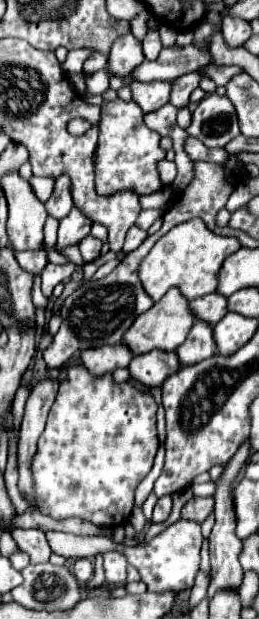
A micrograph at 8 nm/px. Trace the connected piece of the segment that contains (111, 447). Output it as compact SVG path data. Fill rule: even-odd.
M82 363L78 365L70 365L70 367L64 367L64 373L62 373L62 379L60 379L60 391L58 391L58 397L48 413L48 421L46 421L46 427L44 427L44 433L40 435L38 439L38 449L36 449L36 455L32 457L32 479L34 479L34 497L36 497L36 507L40 509L42 515L48 515L52 519L70 519L70 517L80 517L88 523L94 523L98 527L116 527L116 525L122 525L124 519L132 513L132 507L134 507L134 489L136 485L150 473L152 469L152 461L154 461L154 455L156 455L156 449L158 449L158 435L156 435L156 401L154 397L148 393L148 391L142 391L138 389L136 385L132 385L130 381L124 381L124 383L116 383L112 375L92 375Z

